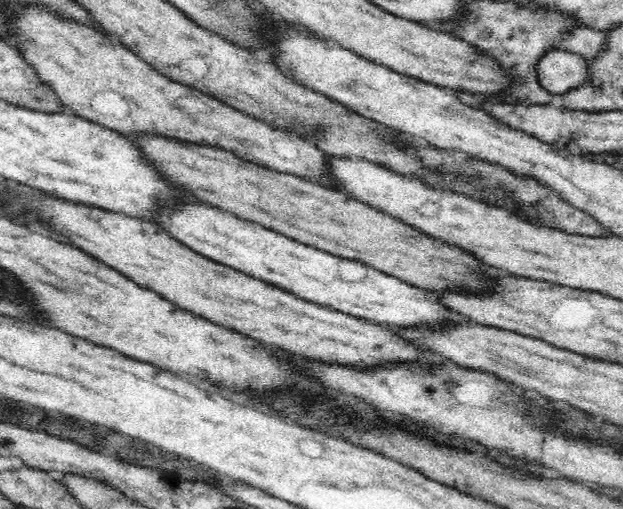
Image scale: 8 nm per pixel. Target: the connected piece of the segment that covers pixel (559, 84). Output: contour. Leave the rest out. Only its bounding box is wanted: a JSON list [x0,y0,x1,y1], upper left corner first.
[535,48,589,94]

